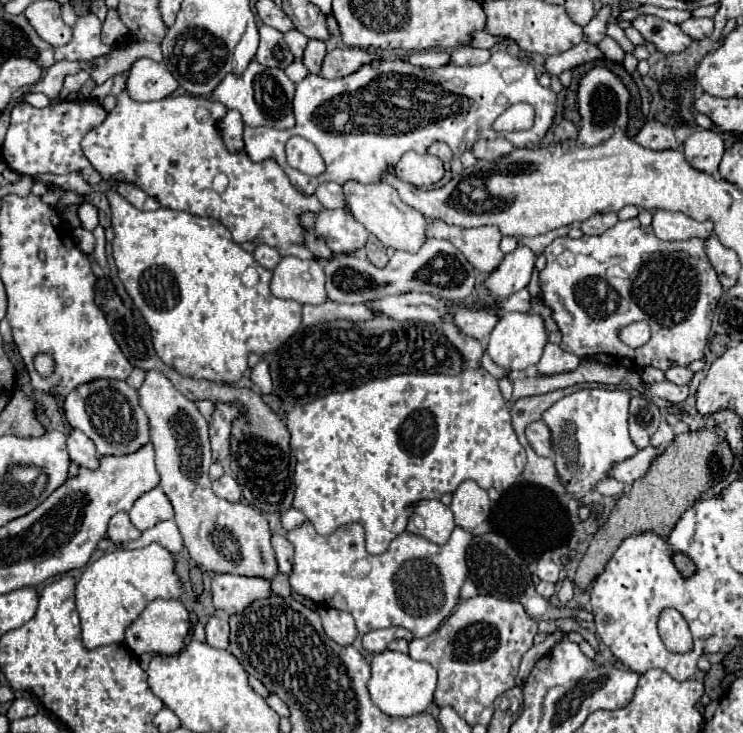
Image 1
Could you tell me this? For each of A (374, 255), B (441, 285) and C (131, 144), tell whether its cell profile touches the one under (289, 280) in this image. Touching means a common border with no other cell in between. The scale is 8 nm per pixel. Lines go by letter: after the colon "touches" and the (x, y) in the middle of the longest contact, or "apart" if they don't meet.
A: apart
B: touches (324, 281)
C: touches (297, 256)

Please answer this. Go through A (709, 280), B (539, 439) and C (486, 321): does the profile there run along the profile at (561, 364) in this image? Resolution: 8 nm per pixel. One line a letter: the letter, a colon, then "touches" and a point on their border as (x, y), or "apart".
A: touches (569, 352)
B: apart
C: apart

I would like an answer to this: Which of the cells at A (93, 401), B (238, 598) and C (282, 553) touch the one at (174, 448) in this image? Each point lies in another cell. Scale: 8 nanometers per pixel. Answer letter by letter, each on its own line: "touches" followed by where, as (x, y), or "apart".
A: touches (145, 415)
B: touches (243, 575)
C: touches (274, 553)

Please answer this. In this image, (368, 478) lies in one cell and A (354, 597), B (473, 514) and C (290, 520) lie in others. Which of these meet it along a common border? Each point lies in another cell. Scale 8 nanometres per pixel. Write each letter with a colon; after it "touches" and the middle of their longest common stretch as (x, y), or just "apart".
A: touches (363, 535)
B: touches (473, 481)
C: touches (300, 512)

